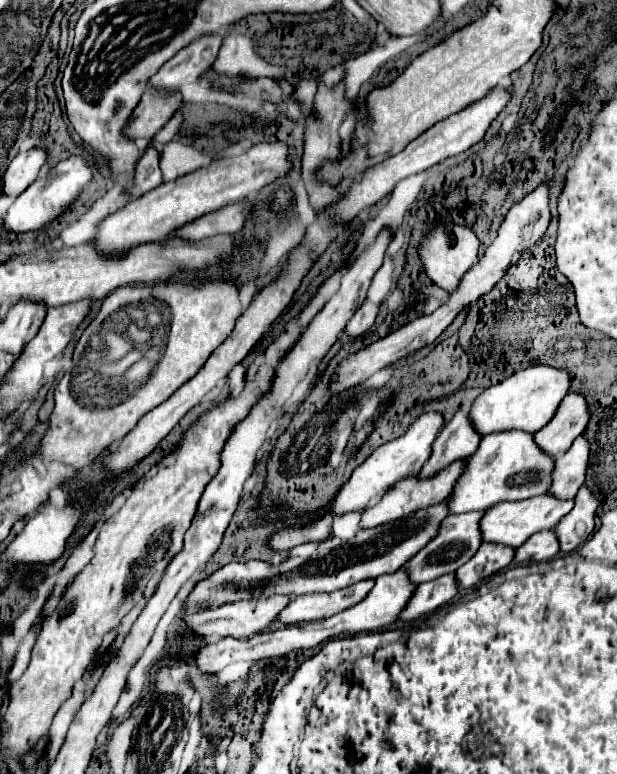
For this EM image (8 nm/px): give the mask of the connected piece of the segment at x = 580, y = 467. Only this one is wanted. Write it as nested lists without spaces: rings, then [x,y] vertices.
[[[582,435],[576,437],[572,447],[554,459],[548,495],[556,499],[574,499],[576,491],[584,483],[588,455],[590,455],[588,441]]]

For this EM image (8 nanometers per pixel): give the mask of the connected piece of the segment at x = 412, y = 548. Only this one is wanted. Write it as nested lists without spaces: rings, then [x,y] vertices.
[[[440,503],[436,507],[416,511],[416,515],[410,515],[406,521],[402,519],[400,523],[374,527],[370,531],[358,531],[358,535],[350,541],[330,537],[322,541],[310,557],[290,555],[278,565],[268,561],[228,563],[226,567],[196,583],[196,587],[184,599],[182,609],[194,613],[194,609],[210,609],[220,607],[224,603],[236,603],[244,599],[258,599],[270,595],[298,597],[308,593],[330,593],[364,579],[376,579],[380,575],[396,573],[404,565],[404,559],[416,555],[416,551],[420,551],[420,547],[424,547],[424,543],[428,543],[428,539],[436,535],[440,521],[446,515],[448,511],[444,511],[444,503]]]

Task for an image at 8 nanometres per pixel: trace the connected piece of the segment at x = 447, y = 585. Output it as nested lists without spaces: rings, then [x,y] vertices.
[[[454,573],[442,575],[440,579],[434,579],[428,583],[420,583],[412,593],[412,597],[408,599],[406,607],[400,611],[398,621],[414,621],[414,619],[420,619],[422,615],[436,611],[440,605],[448,603],[456,595],[456,591],[458,591],[458,585],[454,579]]]

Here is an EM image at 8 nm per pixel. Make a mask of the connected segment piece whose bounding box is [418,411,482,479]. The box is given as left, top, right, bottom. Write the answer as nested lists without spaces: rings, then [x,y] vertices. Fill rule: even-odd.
[[[458,411],[454,419],[440,431],[432,445],[432,455],[424,463],[422,471],[418,473],[418,479],[426,479],[436,475],[438,471],[446,469],[454,461],[464,459],[464,455],[472,455],[476,451],[476,443],[480,443],[480,435],[474,431],[468,413]]]

